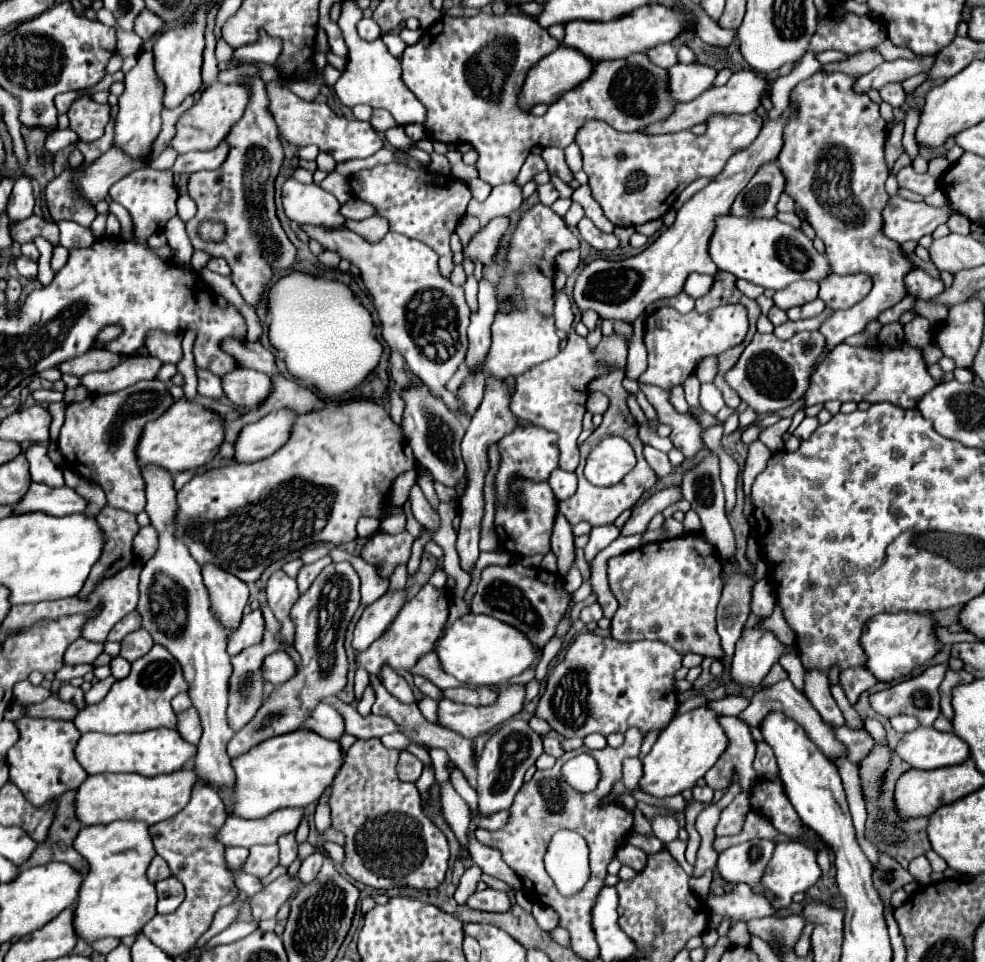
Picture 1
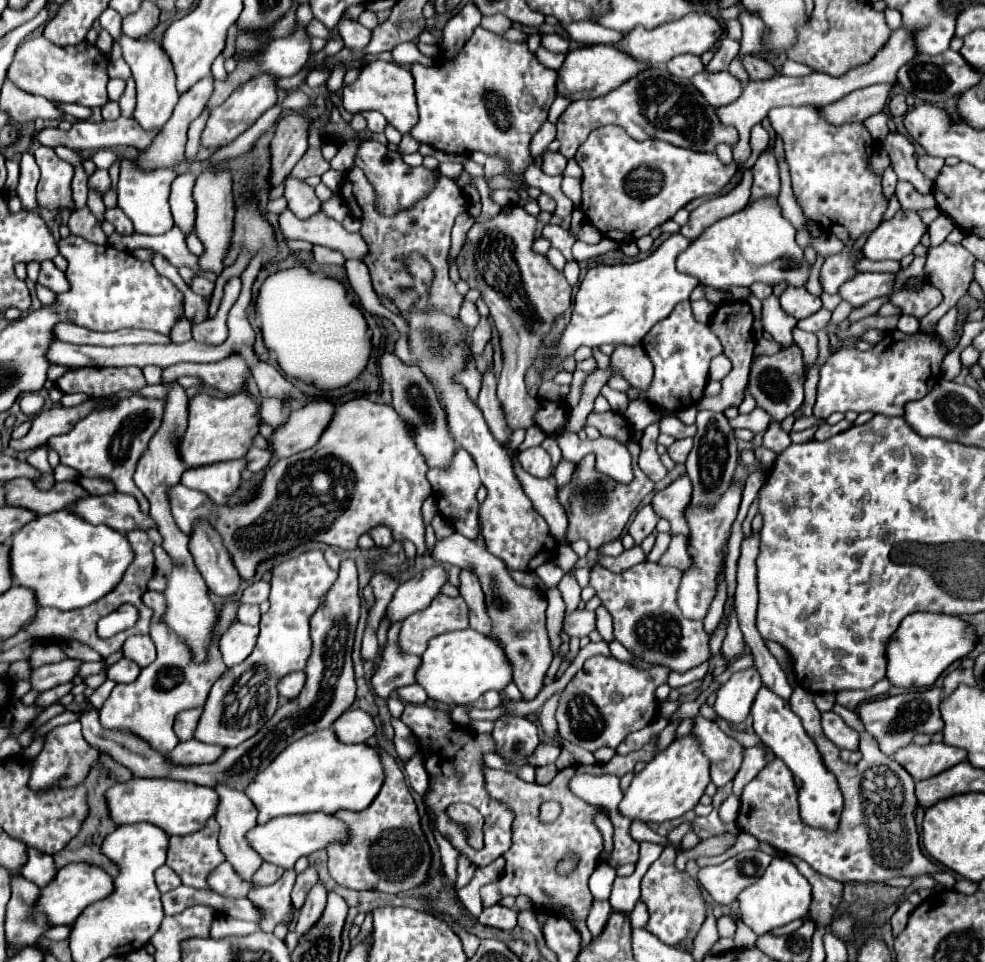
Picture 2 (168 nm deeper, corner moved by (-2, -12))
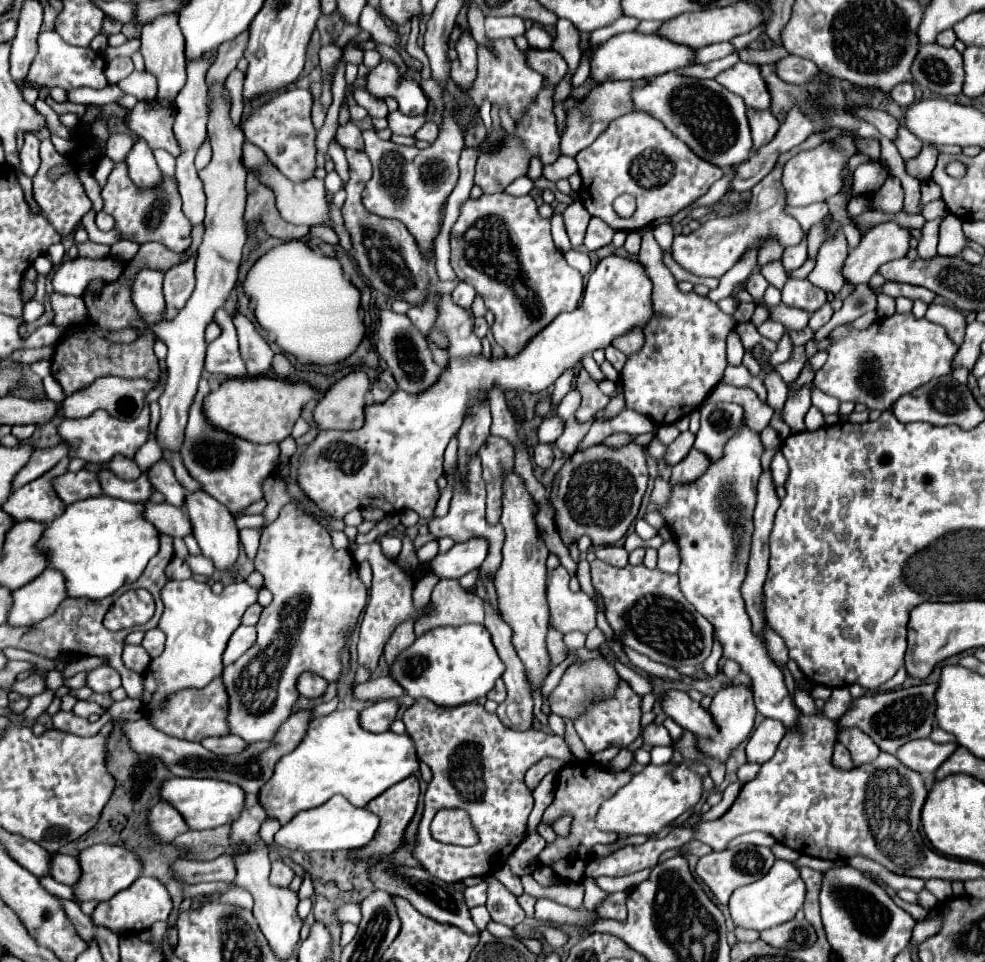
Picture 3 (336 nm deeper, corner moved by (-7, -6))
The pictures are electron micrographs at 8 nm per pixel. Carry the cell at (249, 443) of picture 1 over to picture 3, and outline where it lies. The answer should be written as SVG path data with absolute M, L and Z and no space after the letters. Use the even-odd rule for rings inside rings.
M351 372L341 378L317 400L313 410L315 428L321 430L353 430L357 420L363 424L365 394L369 380L365 372Z

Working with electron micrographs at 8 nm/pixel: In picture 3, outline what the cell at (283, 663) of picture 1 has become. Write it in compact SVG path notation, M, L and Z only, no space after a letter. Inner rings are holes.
M303 672L297 680L297 690L305 698L319 698L325 692L325 686L327 686L327 680L323 680L321 676L315 676L313 672Z

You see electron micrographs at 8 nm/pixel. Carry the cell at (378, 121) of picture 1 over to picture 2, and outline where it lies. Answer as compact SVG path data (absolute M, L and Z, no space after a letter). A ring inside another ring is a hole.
M366 110L366 112L362 112L362 116L366 118L370 132L384 132L386 118L384 118L380 112L370 112L370 110Z

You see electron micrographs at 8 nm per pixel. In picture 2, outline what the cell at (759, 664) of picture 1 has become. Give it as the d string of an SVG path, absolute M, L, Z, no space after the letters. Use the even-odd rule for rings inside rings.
M754 668L732 674L730 680L722 684L718 690L718 700L714 704L716 714L724 718L728 724L744 722L746 716L750 714L750 706L760 686L762 680L758 678Z

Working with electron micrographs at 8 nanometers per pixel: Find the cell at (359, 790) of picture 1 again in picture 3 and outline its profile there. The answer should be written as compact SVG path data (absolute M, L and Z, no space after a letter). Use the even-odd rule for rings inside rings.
M409 776L409 778L401 780L401 782L397 782L395 786L385 790L381 796L373 798L365 808L369 812L373 812L375 816L379 816L379 828L377 828L377 832L375 832L375 836L373 836L373 840L369 844L365 844L359 850L349 852L349 860L361 860L361 858L371 858L371 856L391 856L393 852L403 848L405 830L407 830L409 822L415 816L417 800L419 800L419 782L417 782L415 776Z

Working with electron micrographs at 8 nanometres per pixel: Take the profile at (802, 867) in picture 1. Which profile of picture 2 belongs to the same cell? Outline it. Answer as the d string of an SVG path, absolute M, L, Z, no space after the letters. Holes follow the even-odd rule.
M774 856L774 860L770 862L770 866L762 874L762 878L758 878L756 884L752 884L750 888L746 888L738 894L738 904L740 904L742 922L748 928L752 928L756 934L766 934L796 918L806 916L810 898L812 898L812 888L808 884L808 880L802 874L798 874L796 866L788 858Z

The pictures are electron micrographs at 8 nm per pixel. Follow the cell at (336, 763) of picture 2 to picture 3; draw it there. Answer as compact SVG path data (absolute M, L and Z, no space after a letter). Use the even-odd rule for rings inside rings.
M335 710L329 716L315 718L311 722L309 734L303 738L303 742L293 752L283 756L283 760L279 760L279 764L275 764L275 772L273 772L271 780L259 790L259 800L269 818L275 818L281 824L287 824L297 812L315 808L315 806L327 802L335 794L345 796L355 806L365 806L369 800L383 794L383 790L391 788L405 776L411 776L417 768L419 768L419 758L415 752L415 744L407 734L401 734L401 736L393 734L393 732L371 734L359 726L357 710Z

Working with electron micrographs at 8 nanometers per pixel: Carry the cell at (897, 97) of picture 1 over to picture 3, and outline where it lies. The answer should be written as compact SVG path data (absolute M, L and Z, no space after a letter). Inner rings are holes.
M909 82L905 84L897 84L893 90L891 90L891 98L893 102L897 102L899 106L911 106L915 96L913 96L913 86Z

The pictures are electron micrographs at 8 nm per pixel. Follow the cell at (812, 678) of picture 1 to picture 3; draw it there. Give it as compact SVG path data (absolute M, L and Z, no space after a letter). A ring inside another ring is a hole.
M841 728L837 736L837 740L851 752L855 766L875 760L881 752L879 746L875 746L875 742L865 732L859 732L859 728Z

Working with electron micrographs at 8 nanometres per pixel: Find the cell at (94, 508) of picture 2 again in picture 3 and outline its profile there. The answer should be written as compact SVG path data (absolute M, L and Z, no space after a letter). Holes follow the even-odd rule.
M145 502L143 518L147 518L163 534L179 536L179 538L191 534L191 524L189 524L187 514L181 508L175 508L171 504Z

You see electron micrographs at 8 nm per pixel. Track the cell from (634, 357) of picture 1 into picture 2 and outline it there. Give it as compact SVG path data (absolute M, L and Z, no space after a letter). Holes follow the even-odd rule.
M640 399L630 402L623 416L636 431L644 431L646 427L661 418L652 406Z

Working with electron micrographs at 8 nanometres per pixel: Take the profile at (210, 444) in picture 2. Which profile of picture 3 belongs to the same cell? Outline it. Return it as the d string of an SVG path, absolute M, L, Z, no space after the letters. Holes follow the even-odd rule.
M229 378L217 390L203 400L203 414L213 428L227 434L239 436L253 444L281 442L291 434L299 410L309 402L317 400L317 392L307 384L291 384L275 378Z

